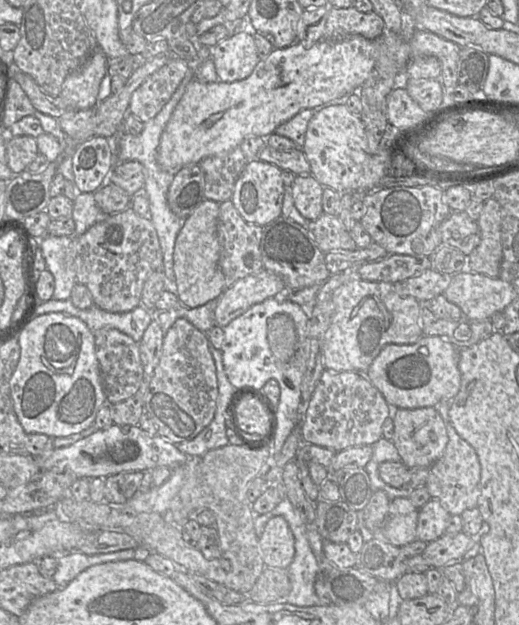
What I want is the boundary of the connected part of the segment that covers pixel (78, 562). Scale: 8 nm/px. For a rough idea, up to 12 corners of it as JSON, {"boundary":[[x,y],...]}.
{"boundary":[[133,549],[86,555],[71,553],[56,557],[52,579],[66,587],[87,568],[101,563],[134,558]]}

